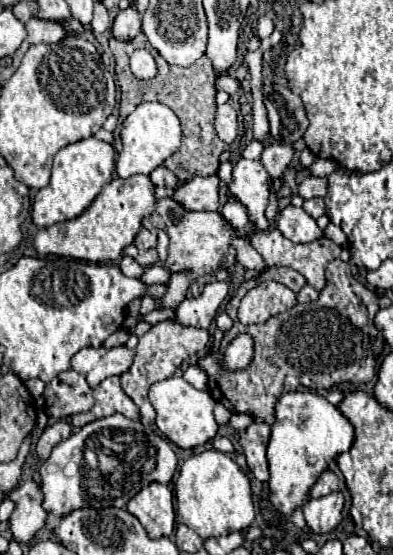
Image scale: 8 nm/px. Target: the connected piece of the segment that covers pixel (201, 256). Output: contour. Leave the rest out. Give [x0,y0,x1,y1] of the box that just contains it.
[150,198,236,276]

